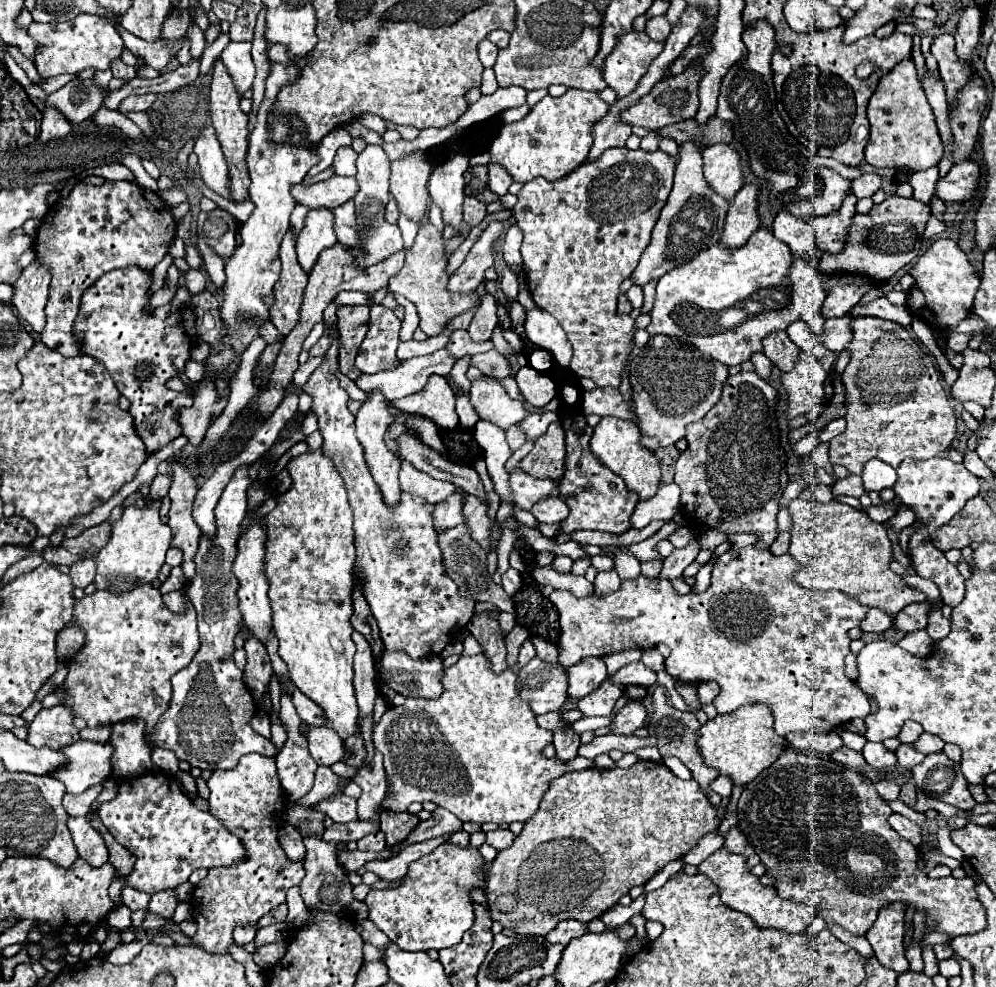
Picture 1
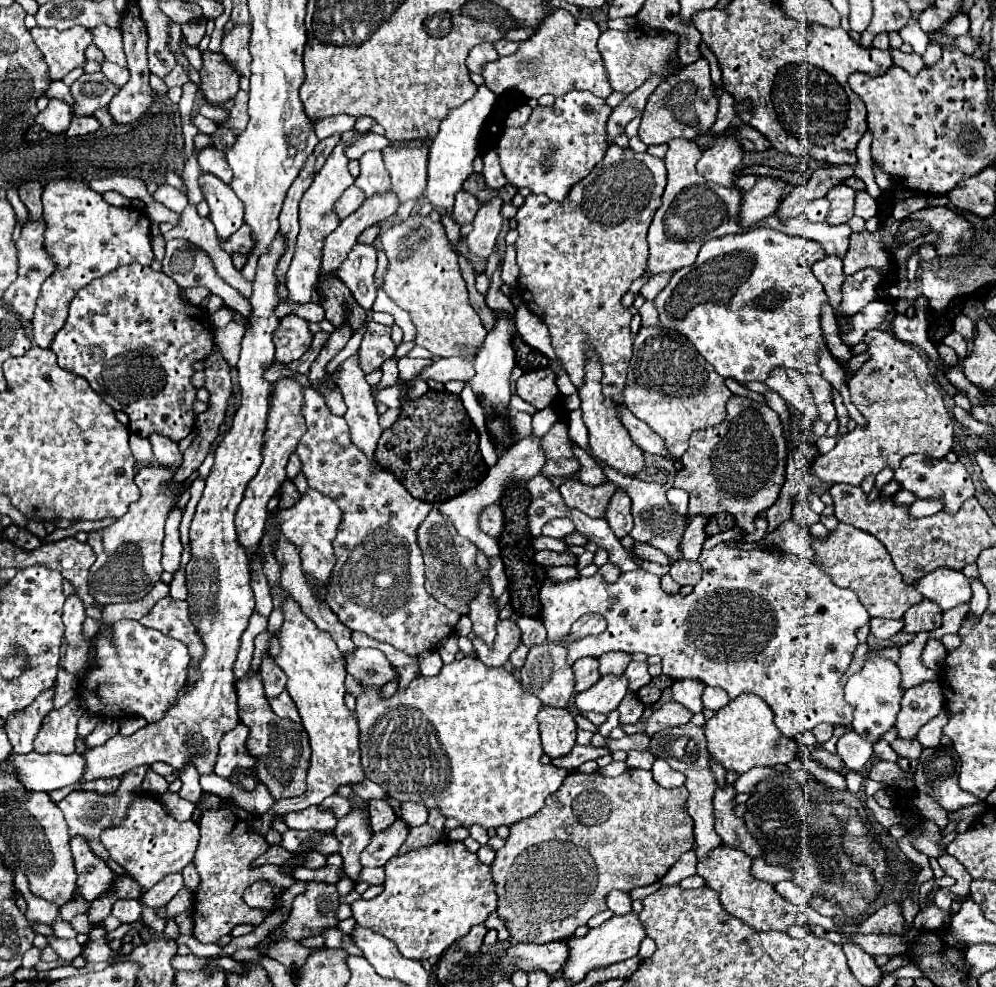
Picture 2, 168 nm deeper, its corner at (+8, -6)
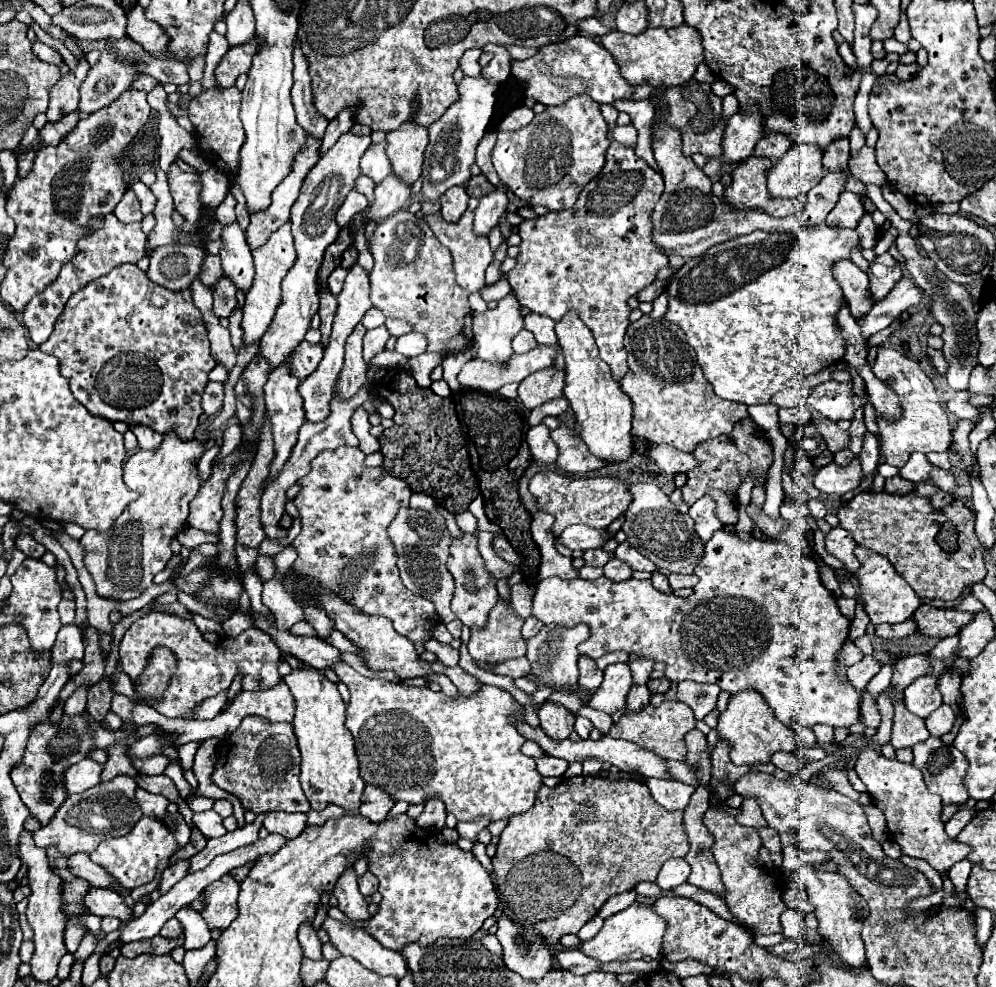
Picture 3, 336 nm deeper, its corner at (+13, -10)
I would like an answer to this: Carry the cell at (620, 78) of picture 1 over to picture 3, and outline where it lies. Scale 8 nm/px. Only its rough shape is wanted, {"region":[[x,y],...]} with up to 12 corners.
{"region":[[688,24],[614,30],[602,46],[634,86],[680,86],[704,62]]}

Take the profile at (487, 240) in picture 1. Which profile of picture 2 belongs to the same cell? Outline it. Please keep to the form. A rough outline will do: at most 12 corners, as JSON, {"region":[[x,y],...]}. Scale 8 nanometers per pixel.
{"region":[[501,198],[479,208],[465,236],[471,256],[487,260],[503,224]]}

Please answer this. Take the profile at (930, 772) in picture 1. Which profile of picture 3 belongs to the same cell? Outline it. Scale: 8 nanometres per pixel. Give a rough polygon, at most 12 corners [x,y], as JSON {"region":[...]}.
{"region":[[940,738],[914,746],[912,764],[944,804],[970,798],[968,760]]}

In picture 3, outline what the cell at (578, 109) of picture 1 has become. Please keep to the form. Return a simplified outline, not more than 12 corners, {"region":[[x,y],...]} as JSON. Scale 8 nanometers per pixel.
{"region":[[590,96],[500,132],[498,178],[562,212],[606,164]]}

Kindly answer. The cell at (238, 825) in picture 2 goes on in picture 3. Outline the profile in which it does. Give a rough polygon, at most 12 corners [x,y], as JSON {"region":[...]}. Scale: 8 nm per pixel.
{"region":[[230,876],[210,884],[202,896],[208,928],[226,930],[236,918],[240,884]]}

